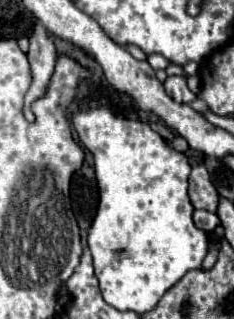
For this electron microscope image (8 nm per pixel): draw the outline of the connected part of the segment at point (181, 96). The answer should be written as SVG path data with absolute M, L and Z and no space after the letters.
M178 75L166 77L166 81L162 85L164 85L166 93L178 103L190 103L190 101L196 99L196 95L186 85L186 77L178 77Z

